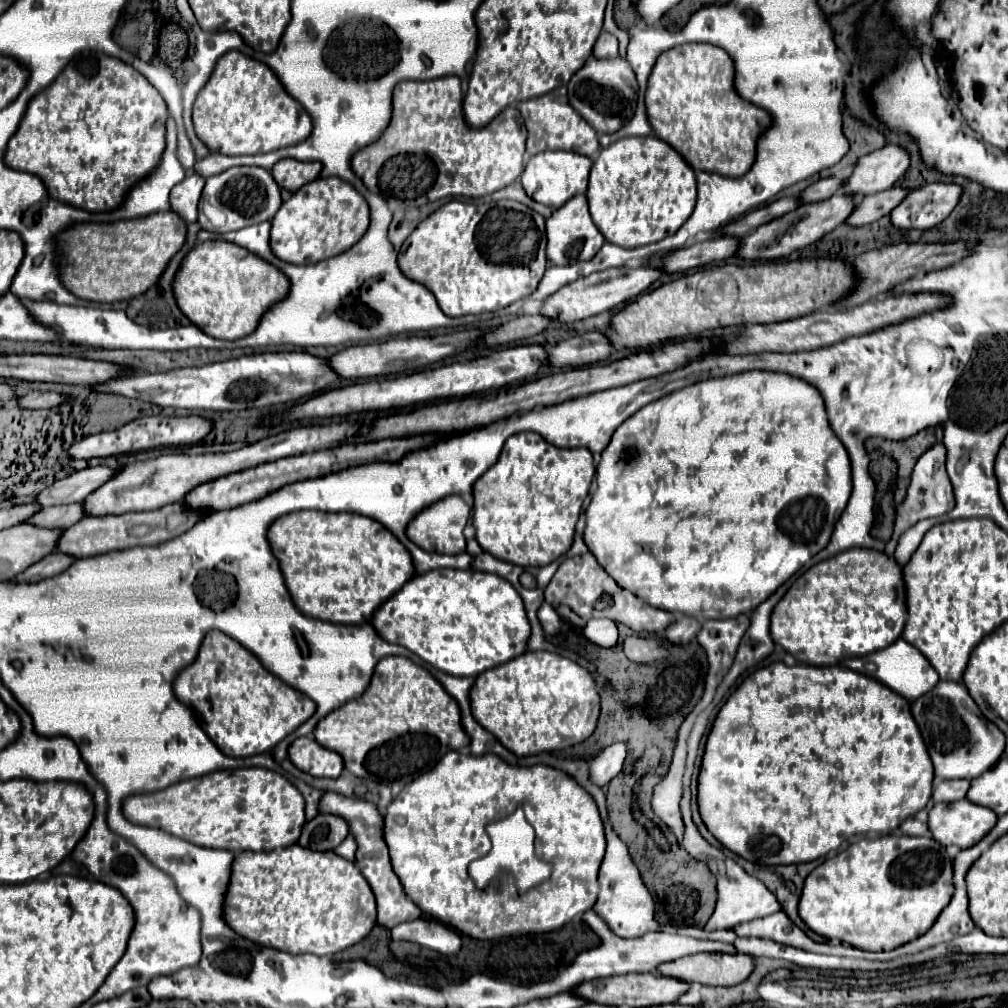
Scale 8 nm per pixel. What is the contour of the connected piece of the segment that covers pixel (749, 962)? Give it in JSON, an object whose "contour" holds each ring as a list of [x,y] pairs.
{"contour":[[[696,953],[660,965],[656,973],[678,981],[688,981],[688,973],[692,973],[690,981],[714,987],[728,987],[742,983],[752,973],[752,969],[754,969],[754,957],[750,955]]]}

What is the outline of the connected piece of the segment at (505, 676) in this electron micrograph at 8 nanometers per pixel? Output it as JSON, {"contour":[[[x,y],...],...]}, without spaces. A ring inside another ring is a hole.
{"contour":[[[526,651],[496,669],[488,669],[488,673],[480,673],[470,689],[470,705],[474,719],[516,757],[574,747],[592,735],[600,715],[600,695],[590,671],[550,651]]]}

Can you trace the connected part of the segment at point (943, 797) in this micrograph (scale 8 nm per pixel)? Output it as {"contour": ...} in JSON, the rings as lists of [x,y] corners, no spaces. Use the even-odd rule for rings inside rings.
{"contour":[[[966,779],[940,781],[940,783],[934,787],[932,799],[934,799],[934,801],[944,801],[944,803],[950,803],[950,801],[960,801],[960,799],[964,799],[964,797],[966,797],[968,785],[970,785],[970,781],[966,781]]]}

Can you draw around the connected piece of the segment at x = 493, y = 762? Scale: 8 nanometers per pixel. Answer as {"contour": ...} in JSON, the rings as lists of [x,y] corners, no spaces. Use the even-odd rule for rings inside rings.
{"contour":[[[458,751],[446,753],[432,771],[424,773],[396,795],[396,801],[392,801],[384,813],[384,841],[390,849],[392,869],[404,885],[404,893],[412,899],[412,903],[420,907],[422,913],[444,923],[446,927],[477,940],[556,931],[564,923],[572,921],[572,917],[592,909],[592,905],[596,903],[598,869],[606,849],[604,825],[596,803],[588,793],[584,793],[584,789],[580,789],[580,785],[572,781],[572,777],[564,775],[564,771],[552,769],[548,765],[512,767],[492,753],[476,757],[462,755]],[[514,805],[524,805],[526,819],[536,833],[536,857],[552,865],[552,875],[544,883],[532,887],[532,891],[522,895],[518,895],[516,877],[508,873],[498,877],[492,885],[478,889],[468,875],[468,865],[490,850],[486,825],[508,815]]]}

